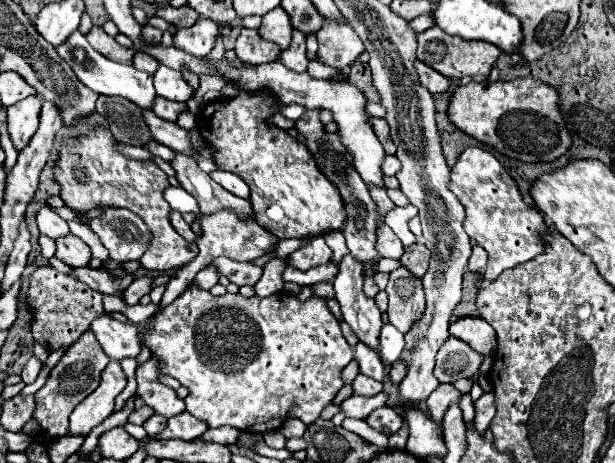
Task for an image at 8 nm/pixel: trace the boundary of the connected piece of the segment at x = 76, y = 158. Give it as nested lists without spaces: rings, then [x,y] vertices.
[[[94,130],[90,132],[88,136],[84,138],[70,138],[66,146],[60,148],[62,156],[54,168],[54,176],[56,176],[56,182],[60,184],[60,196],[64,200],[64,204],[68,208],[74,208],[74,210],[92,210],[94,206],[102,206],[102,208],[108,208],[108,206],[116,206],[116,208],[128,208],[132,212],[136,212],[144,222],[146,226],[150,228],[152,232],[152,244],[148,248],[148,252],[138,260],[140,266],[148,268],[148,270],[174,270],[174,268],[180,268],[184,264],[188,264],[190,260],[196,258],[198,254],[198,248],[196,244],[188,244],[170,224],[168,220],[168,214],[170,214],[170,206],[168,202],[164,200],[164,190],[170,186],[168,184],[168,176],[152,162],[152,160],[132,160],[132,158],[126,158],[122,154],[118,154],[114,150],[114,136],[108,132],[108,130]]]

